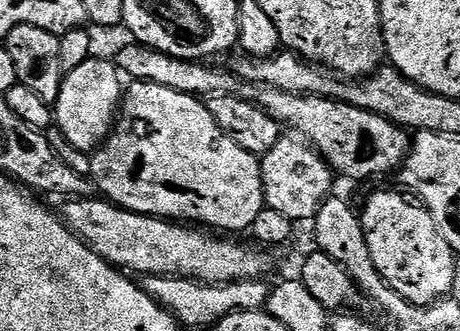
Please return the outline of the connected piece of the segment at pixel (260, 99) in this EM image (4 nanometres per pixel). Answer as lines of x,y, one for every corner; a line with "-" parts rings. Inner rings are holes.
134,41
128,44
128,47
120,49
119,59
117,58
117,66
128,80
165,85
169,89
177,89
177,93
196,97
235,95
238,99
255,103
265,113
269,113
273,121
306,139
329,164
336,176
344,175
347,179
375,179
378,175
389,174
390,171
392,174
398,172
411,152
412,132
372,111
336,99
298,95
273,89
271,85
257,85
245,81
231,69
222,71
219,67
207,67
211,65
203,61
175,59

